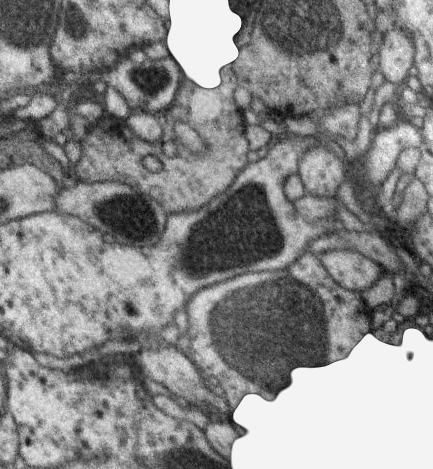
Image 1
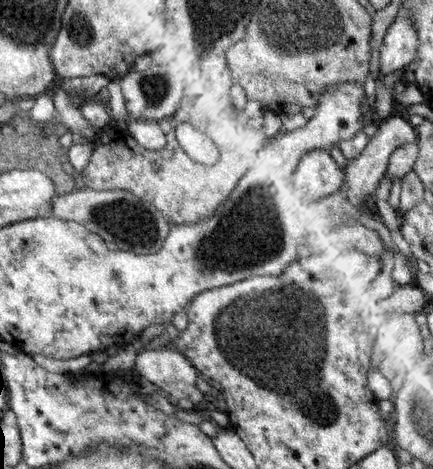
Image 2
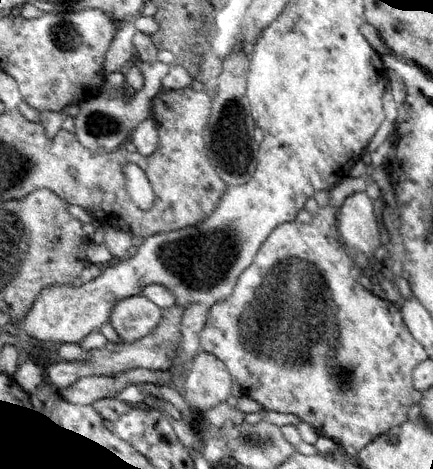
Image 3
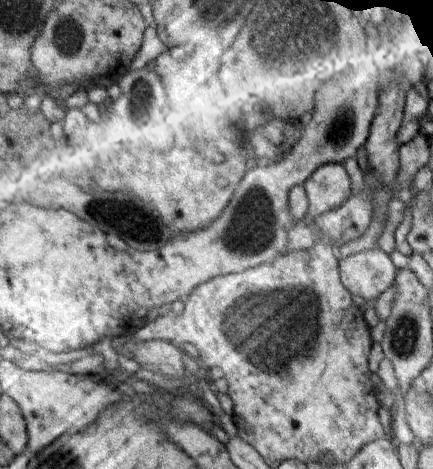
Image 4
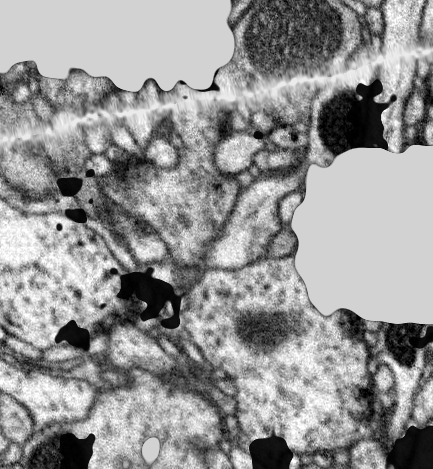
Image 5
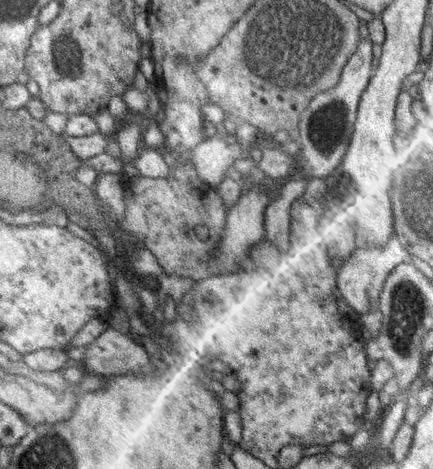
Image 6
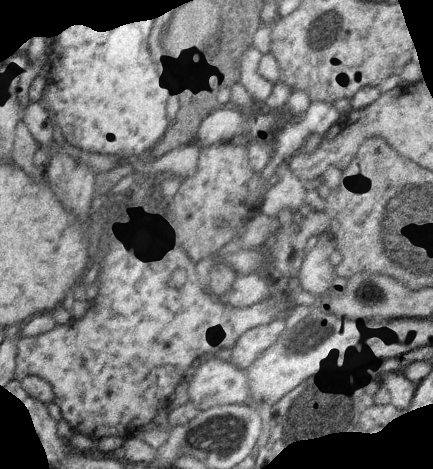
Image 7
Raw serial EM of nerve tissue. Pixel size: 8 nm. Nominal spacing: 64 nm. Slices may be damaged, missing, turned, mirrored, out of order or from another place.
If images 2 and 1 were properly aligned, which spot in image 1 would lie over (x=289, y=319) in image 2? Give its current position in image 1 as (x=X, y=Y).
(x=285, y=315)

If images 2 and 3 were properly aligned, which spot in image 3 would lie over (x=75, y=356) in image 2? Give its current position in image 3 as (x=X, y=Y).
(x=373, y=134)

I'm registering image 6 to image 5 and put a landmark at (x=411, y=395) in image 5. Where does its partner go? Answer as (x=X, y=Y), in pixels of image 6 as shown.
(x=410, y=390)

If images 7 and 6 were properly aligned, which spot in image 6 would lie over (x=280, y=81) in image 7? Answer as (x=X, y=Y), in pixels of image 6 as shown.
(x=96, y=121)

